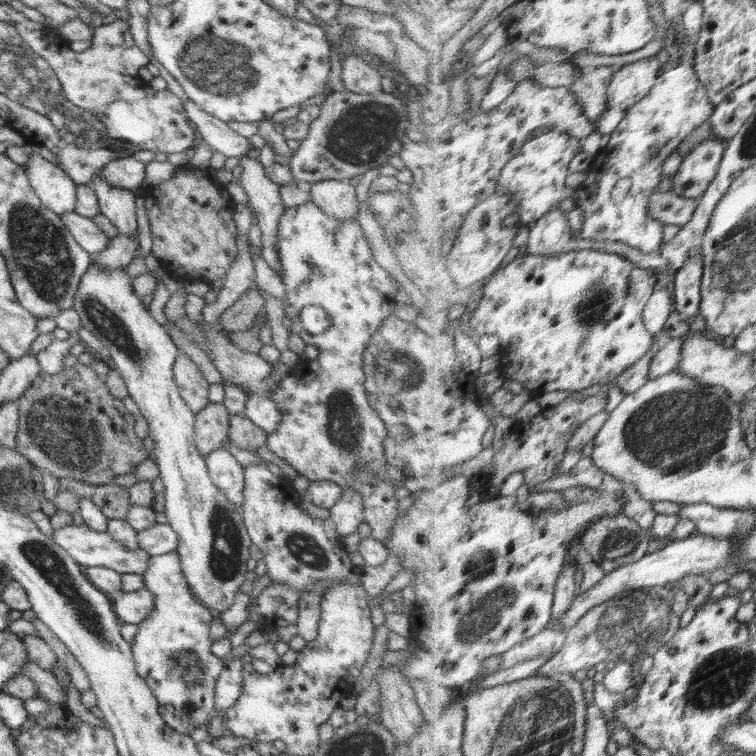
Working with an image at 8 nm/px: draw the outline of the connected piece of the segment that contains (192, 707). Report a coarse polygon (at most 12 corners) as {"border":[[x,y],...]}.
{"border":[[177,550],[150,555],[131,644],[160,716],[209,723],[225,665]]}

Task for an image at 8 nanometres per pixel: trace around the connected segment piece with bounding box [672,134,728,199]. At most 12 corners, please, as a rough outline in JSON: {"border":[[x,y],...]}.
{"border":[[710,135],[672,176],[680,196],[701,199],[728,142]]}

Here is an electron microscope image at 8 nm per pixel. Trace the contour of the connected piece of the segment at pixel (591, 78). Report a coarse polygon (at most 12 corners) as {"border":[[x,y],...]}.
{"border":[[616,66],[582,69],[572,86],[593,123],[609,105]]}

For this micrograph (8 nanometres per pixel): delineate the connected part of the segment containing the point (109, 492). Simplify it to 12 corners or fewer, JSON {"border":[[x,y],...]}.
{"border":[[94,488],[91,499],[108,519],[126,520],[126,488]]}

